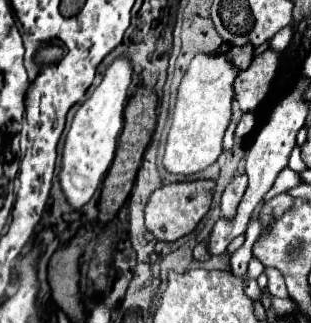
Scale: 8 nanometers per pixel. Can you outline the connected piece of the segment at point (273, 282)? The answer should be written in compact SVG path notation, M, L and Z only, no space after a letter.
M267 267L265 273L267 273L267 277L269 277L269 285L267 285L269 293L271 293L273 297L281 297L281 299L289 297L289 295L287 295L287 287L285 287L283 275L281 275L277 269L271 269L271 267Z

